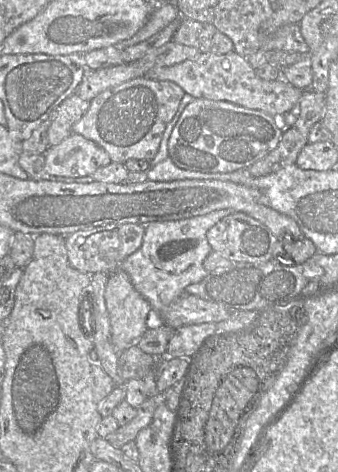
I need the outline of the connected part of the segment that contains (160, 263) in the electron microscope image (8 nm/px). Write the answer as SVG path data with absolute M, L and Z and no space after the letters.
M222 209L193 218L151 222L145 226L145 234L141 247L127 257L120 265L120 270L126 272L135 289L150 303L155 313L171 304L174 300L186 294L185 288L200 282L209 273L204 268L204 260L213 251L207 240L207 231L227 215L236 212L232 209Z

